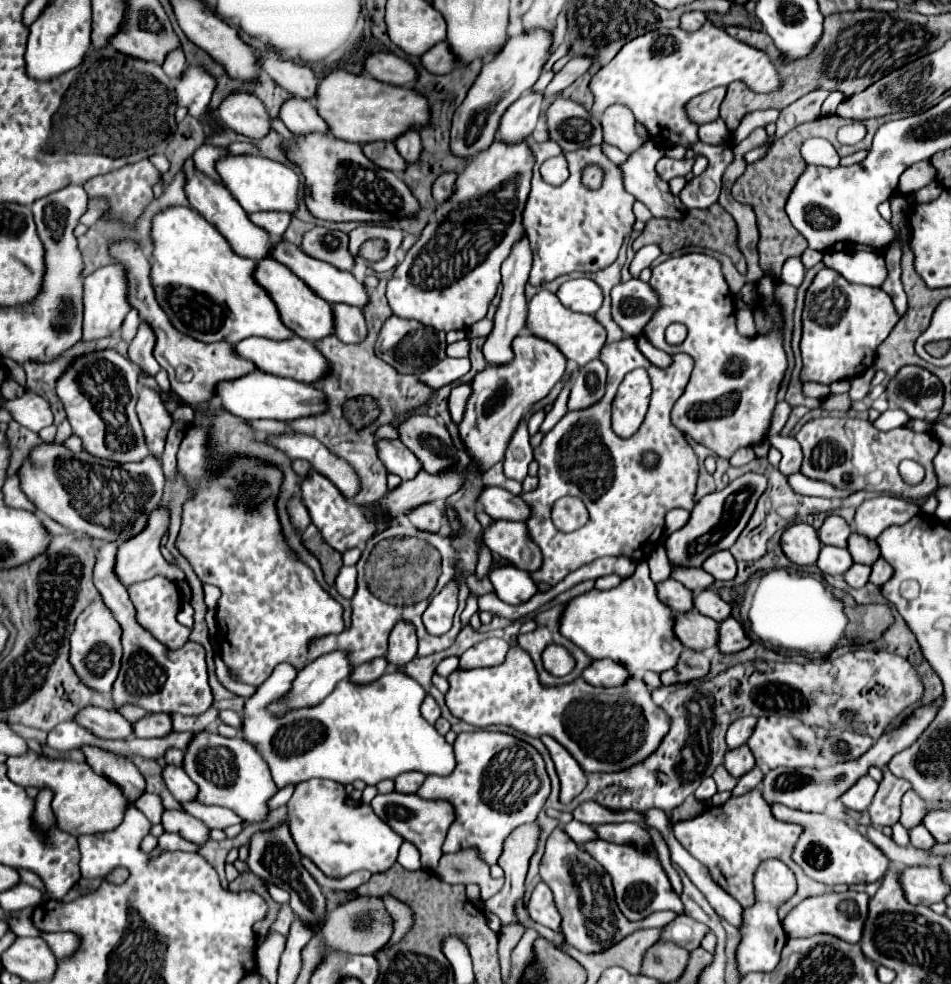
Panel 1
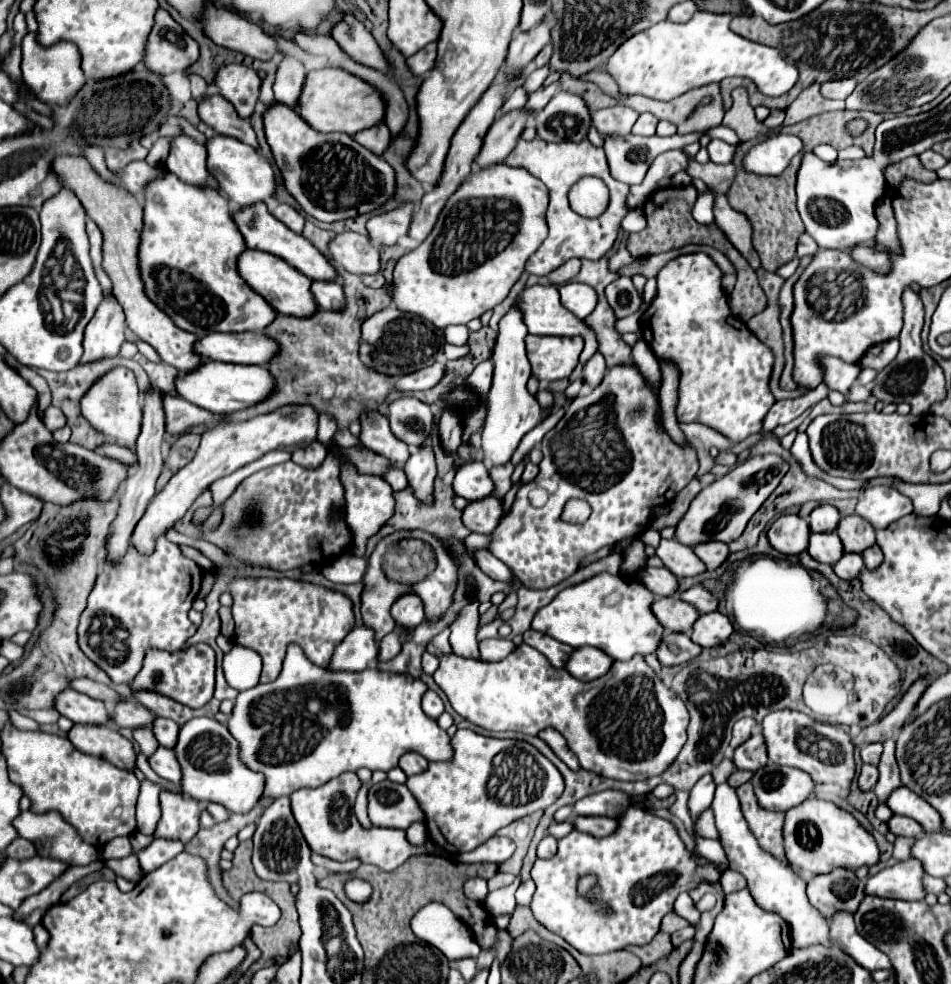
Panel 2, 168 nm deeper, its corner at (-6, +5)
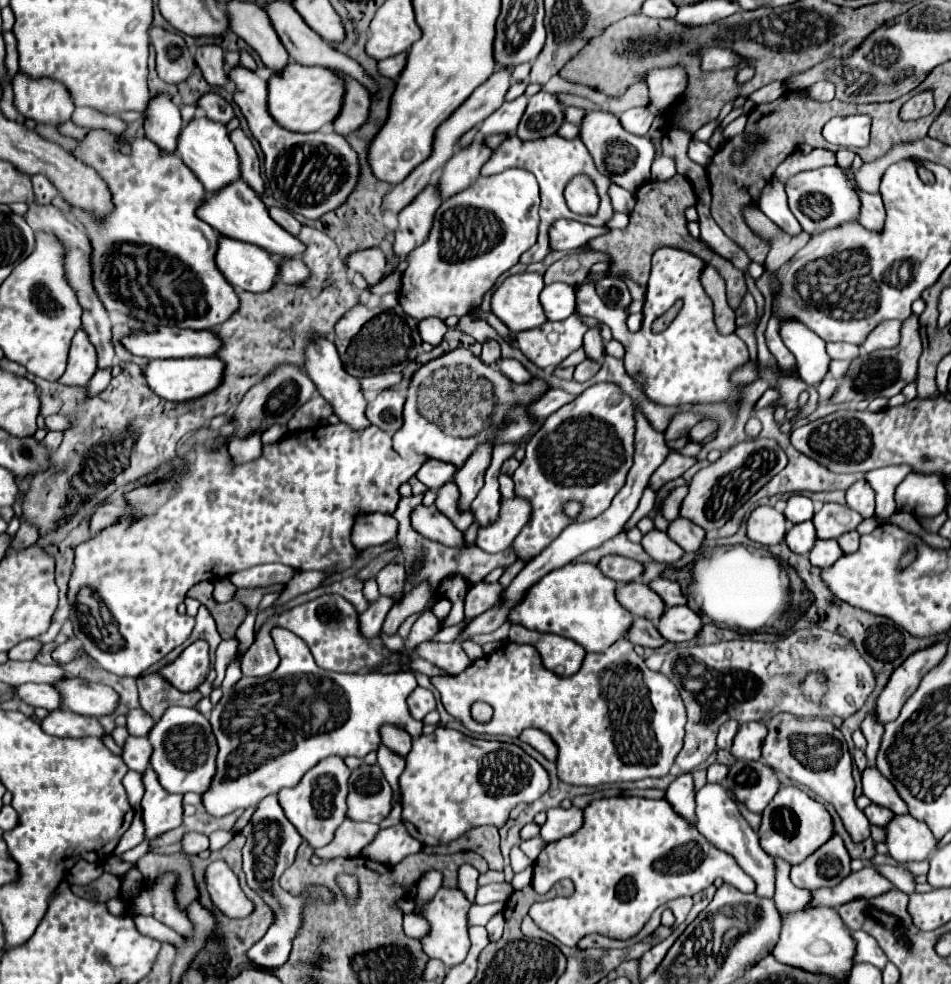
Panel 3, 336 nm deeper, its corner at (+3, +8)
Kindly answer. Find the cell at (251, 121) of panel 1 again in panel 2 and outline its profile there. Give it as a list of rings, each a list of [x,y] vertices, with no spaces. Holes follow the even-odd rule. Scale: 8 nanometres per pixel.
[[[238,63],[222,65],[214,75],[214,85],[218,87],[218,93],[234,105],[240,117],[246,119],[254,113],[260,97],[260,77],[254,69]]]

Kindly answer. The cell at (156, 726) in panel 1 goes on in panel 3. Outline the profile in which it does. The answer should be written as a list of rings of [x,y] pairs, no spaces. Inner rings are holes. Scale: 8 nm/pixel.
[[[79,678],[61,680],[63,704],[83,716],[109,716],[119,706],[119,694],[105,684],[91,684]]]

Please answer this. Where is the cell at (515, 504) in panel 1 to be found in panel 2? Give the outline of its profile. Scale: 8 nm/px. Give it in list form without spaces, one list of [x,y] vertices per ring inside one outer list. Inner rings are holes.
[[[472,461],[454,469],[452,489],[456,495],[472,501],[472,499],[482,499],[484,495],[492,495],[494,485],[492,479],[488,477],[488,469],[484,467],[484,463]]]

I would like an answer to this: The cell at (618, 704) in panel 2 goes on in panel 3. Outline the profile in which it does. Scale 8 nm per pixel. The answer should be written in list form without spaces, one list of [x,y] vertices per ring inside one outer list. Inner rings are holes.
[[[627,638],[617,640],[603,654],[587,654],[581,670],[569,678],[551,674],[531,644],[507,642],[493,654],[475,660],[459,674],[433,676],[431,684],[439,690],[445,710],[453,718],[461,720],[471,732],[507,734],[513,738],[517,738],[525,728],[539,728],[547,732],[559,746],[557,772],[567,784],[599,786],[611,782],[633,782],[649,776],[663,778],[669,774],[675,756],[683,748],[685,706],[679,690],[663,674],[647,668]],[[475,702],[487,702],[493,706],[493,718],[489,724],[479,724],[471,718],[471,706]]]

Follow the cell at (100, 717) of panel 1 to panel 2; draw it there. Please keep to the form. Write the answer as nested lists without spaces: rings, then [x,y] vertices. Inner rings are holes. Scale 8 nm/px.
[[[74,689],[60,691],[54,699],[54,709],[74,723],[94,723],[102,725],[108,721],[108,711],[102,701],[92,699]]]

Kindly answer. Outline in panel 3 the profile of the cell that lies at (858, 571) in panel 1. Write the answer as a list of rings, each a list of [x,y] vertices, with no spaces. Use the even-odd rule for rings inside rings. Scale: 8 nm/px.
[[[817,540],[815,548],[811,550],[811,564],[817,568],[829,568],[843,556],[843,550],[839,548],[837,540]]]

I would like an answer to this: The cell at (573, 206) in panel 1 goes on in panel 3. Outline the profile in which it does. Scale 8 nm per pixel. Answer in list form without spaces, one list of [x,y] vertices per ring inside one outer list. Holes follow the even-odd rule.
[[[555,134],[555,136],[547,136],[547,138],[537,138],[537,140],[521,140],[517,136],[511,136],[499,148],[493,150],[493,156],[487,160],[487,164],[483,166],[481,174],[483,176],[499,174],[499,172],[503,172],[507,168],[523,168],[523,170],[533,172],[535,178],[537,178],[537,182],[539,182],[539,188],[541,188],[541,206],[539,206],[541,226],[539,226],[539,238],[537,238],[537,242],[527,252],[523,252],[521,264],[541,262],[551,252],[551,246],[549,246],[549,228],[551,228],[551,224],[555,220],[569,218],[569,220],[579,220],[579,222],[591,224],[591,226],[605,226],[611,220],[611,216],[613,216],[611,198],[609,198],[609,186],[613,182],[607,176],[599,174],[599,170],[595,168],[595,162],[591,160],[591,154],[587,152],[585,144],[579,138],[567,140],[567,138],[561,138],[561,136]],[[579,172],[587,172],[589,176],[591,176],[591,172],[595,172],[595,184],[599,188],[599,198],[601,198],[601,206],[599,206],[599,212],[595,216],[579,216],[579,214],[573,214],[567,208],[567,204],[565,204],[563,188],[569,182],[569,178],[575,176],[575,174],[579,174]]]

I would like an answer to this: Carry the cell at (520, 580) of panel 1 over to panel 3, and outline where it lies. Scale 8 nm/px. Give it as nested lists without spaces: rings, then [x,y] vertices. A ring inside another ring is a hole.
[[[417,506],[411,514],[411,522],[413,522],[413,528],[429,540],[435,540],[449,548],[459,548],[459,550],[469,548],[463,532],[457,530],[451,524],[451,520],[443,516],[435,506]]]

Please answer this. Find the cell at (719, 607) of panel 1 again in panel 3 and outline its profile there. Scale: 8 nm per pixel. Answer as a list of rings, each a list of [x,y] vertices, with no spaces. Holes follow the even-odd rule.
[[[657,578],[649,584],[661,598],[667,606],[681,606],[681,604],[687,604],[687,598],[681,590],[681,586],[673,580],[667,580],[667,578]]]

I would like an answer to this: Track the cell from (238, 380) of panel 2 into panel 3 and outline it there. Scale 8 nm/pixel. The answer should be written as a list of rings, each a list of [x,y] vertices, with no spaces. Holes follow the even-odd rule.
[[[215,356],[191,360],[151,360],[145,368],[145,382],[157,396],[165,400],[195,400],[199,396],[205,396],[207,392],[213,392],[213,388],[219,388],[219,384],[223,382],[223,360]]]

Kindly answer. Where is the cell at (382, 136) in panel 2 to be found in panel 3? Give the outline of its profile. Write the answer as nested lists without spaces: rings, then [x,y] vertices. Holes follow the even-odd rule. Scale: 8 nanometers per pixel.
[[[343,76],[347,82],[347,94],[343,100],[343,108],[333,122],[335,132],[341,136],[349,136],[351,132],[357,132],[369,118],[369,94],[367,90],[353,78]]]

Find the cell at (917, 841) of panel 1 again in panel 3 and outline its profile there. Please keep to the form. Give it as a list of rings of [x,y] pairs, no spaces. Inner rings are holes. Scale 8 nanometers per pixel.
[[[871,804],[871,806],[865,808],[865,816],[869,818],[871,824],[875,824],[875,826],[879,826],[879,828],[885,828],[885,824],[887,824],[887,820],[891,820],[893,812],[887,810],[887,808],[881,808],[881,806],[877,806],[877,804]]]

